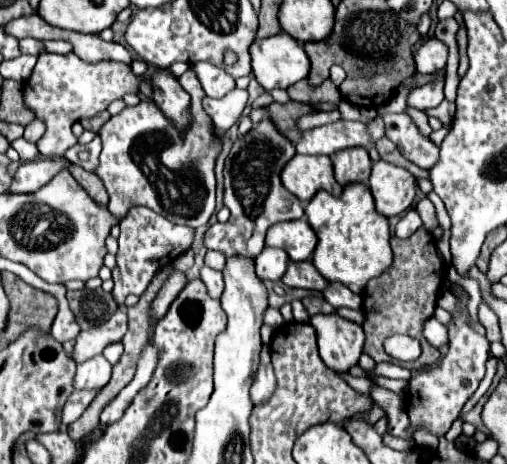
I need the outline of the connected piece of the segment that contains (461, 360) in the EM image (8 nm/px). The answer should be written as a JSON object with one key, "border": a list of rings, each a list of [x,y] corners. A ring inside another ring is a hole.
{"border":[[[468,312],[452,316],[452,322],[448,324],[448,334],[450,334],[450,348],[448,354],[440,360],[440,364],[420,372],[410,380],[408,416],[412,420],[412,432],[418,428],[426,428],[436,436],[446,434],[452,422],[458,418],[464,404],[468,402],[468,398],[476,392],[480,380],[484,378],[490,342],[486,340],[486,336],[480,336],[474,330],[470,330]]]}

